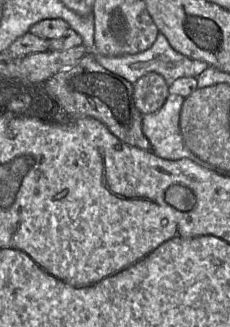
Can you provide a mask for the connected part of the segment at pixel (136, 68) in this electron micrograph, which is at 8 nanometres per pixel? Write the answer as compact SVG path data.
M161 32L157 35L157 38L152 46L146 50L136 54L125 54L115 57L104 56L98 52L94 52L95 59L105 69L112 73L119 75L134 84L140 77L149 72L156 72L164 77L167 84L170 85L177 78L183 76L197 77L203 70L209 65L201 60L191 59L179 52L177 52L168 42L165 35Z

